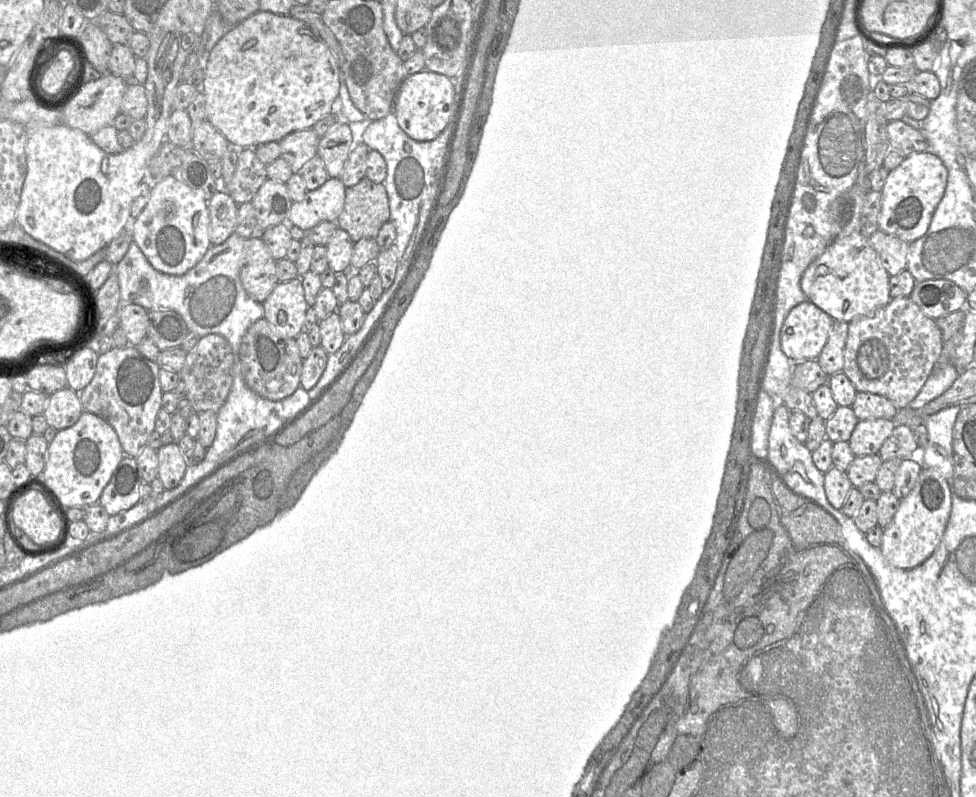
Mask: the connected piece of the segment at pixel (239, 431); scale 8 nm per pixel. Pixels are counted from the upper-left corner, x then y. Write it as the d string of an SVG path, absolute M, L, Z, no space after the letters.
M237 354L236 362L233 368L233 384L225 403L216 412L217 415L216 437L212 445L207 449L205 458L198 464L189 464L181 482L175 488L172 488L170 490L165 489L164 492L162 492L162 494L159 495L156 499L157 506L151 510L154 510L160 505L163 505L168 501L172 500L177 495L179 495L186 487L197 481L200 477L206 476L207 474L215 470L217 467L222 465L224 462L226 462L228 459L233 457L235 454L237 454L239 451L252 445L256 441L262 439L264 436L272 432L274 429L276 429L281 424L290 419L296 412L298 412L308 402L309 398L310 397L308 391L302 388L301 386L299 386L296 389L296 391L291 395L277 401L268 400L257 395L252 390L250 390L245 384L244 378L241 373L241 368L239 365L238 354Z

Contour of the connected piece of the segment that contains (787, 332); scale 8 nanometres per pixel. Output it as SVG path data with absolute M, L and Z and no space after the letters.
M811 301L795 306L784 321L781 348L796 363L817 360L832 330L834 319Z

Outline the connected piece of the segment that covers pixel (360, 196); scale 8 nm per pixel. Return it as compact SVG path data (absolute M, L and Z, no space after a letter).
M363 178L357 184L346 188L344 207L336 220L338 228L345 230L355 243L362 238L374 238L381 227L389 221L389 198L383 183L374 183Z

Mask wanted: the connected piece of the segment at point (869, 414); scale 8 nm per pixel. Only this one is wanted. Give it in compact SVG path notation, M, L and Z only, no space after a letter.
M857 392L851 407L859 420L892 420L898 411L888 398L868 392Z

